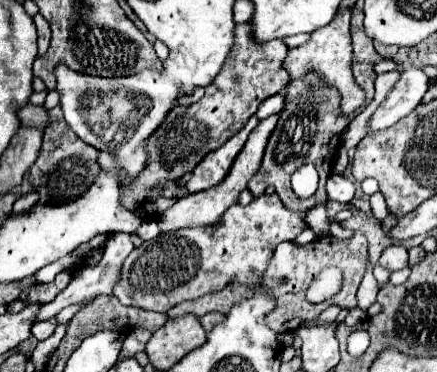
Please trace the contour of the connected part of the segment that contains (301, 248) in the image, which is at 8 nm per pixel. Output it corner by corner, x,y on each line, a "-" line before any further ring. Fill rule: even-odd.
356,233
348,241
338,241
336,237
320,237
308,245
294,245
292,241
280,243
262,277
264,285
268,289
272,289
272,293
276,295
276,301
278,301
278,309
272,311
272,315
268,315
268,327
276,333
286,333
286,331
294,331
296,327
300,327
300,323
314,321
330,305
338,305
340,309
354,309
358,305
356,291
366,273
366,261
368,261
368,243
362,233
-
324,267
340,267
344,271
344,287
342,287
340,295
336,295
336,299
330,299
330,305
326,305
326,303
308,305
304,299
304,291
308,289
308,283

